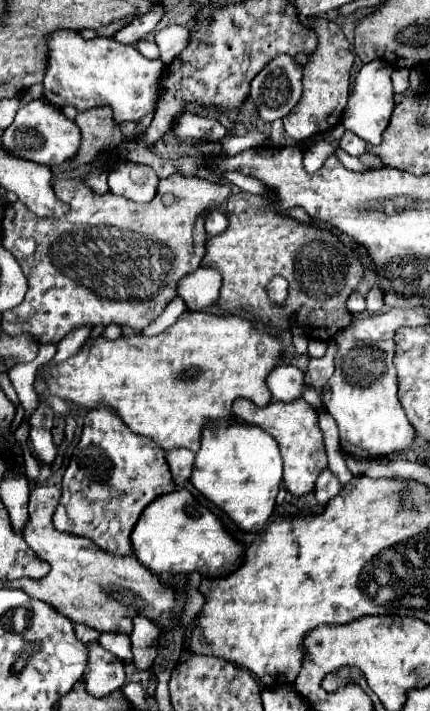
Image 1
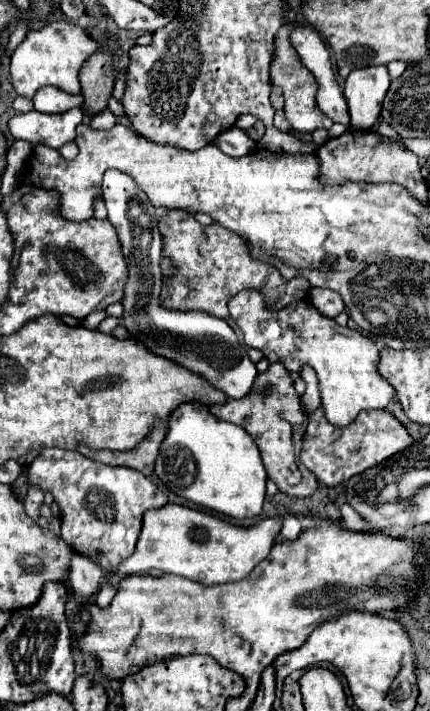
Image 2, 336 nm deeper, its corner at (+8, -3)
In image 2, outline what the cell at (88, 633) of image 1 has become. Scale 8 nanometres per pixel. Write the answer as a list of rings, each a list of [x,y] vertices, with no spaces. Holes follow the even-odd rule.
[[[74,552],[72,562],[70,562],[70,584],[74,590],[74,598],[80,604],[86,604],[92,594],[98,590],[100,582],[102,582],[102,568],[98,566],[98,562],[94,562],[92,558]]]

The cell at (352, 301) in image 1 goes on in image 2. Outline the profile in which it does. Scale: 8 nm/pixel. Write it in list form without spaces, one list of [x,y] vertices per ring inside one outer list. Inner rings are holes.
[[[310,288],[308,300],[326,318],[336,318],[344,310],[344,302],[342,302],[340,294],[336,294],[334,290],[328,290],[328,288]]]

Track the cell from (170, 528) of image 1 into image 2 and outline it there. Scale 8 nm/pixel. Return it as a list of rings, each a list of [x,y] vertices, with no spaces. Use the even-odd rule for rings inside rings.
[[[166,504],[160,510],[150,510],[144,514],[136,550],[118,566],[116,574],[142,574],[150,568],[158,568],[162,572],[194,580],[202,586],[238,582],[268,556],[280,530],[282,522],[272,518],[242,528],[186,506]]]

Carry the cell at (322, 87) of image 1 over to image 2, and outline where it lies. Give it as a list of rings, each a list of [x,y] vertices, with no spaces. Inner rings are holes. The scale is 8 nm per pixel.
[[[282,26],[274,38],[274,60],[272,60],[272,66],[270,66],[270,82],[272,84],[278,84],[284,92],[284,114],[286,114],[286,120],[290,122],[290,126],[294,128],[294,132],[300,132],[300,134],[312,134],[316,128],[330,128],[332,126],[332,120],[318,108],[316,104],[316,92],[318,92],[318,86],[316,86],[316,80],[312,78],[312,72],[306,70],[306,66],[300,62],[298,54],[290,48],[290,42],[288,42],[288,26]]]

